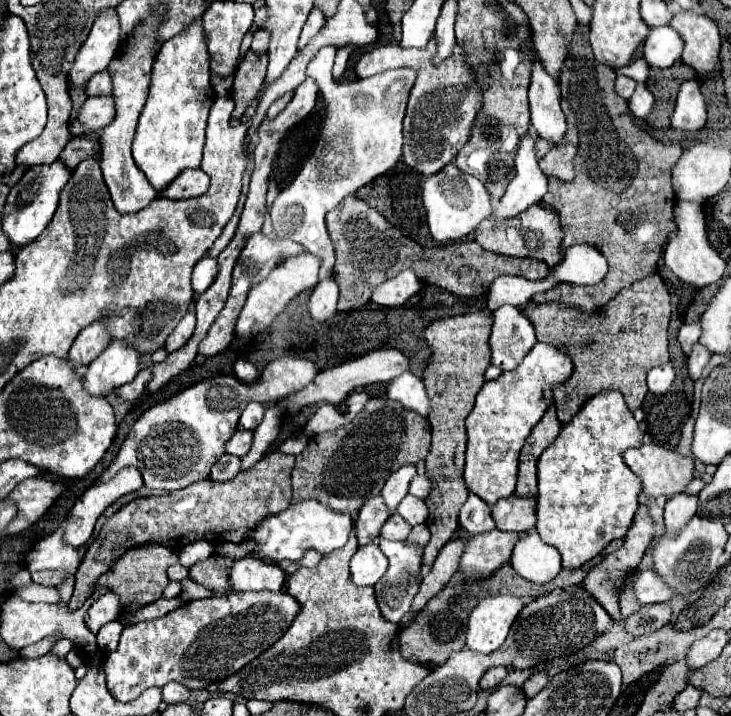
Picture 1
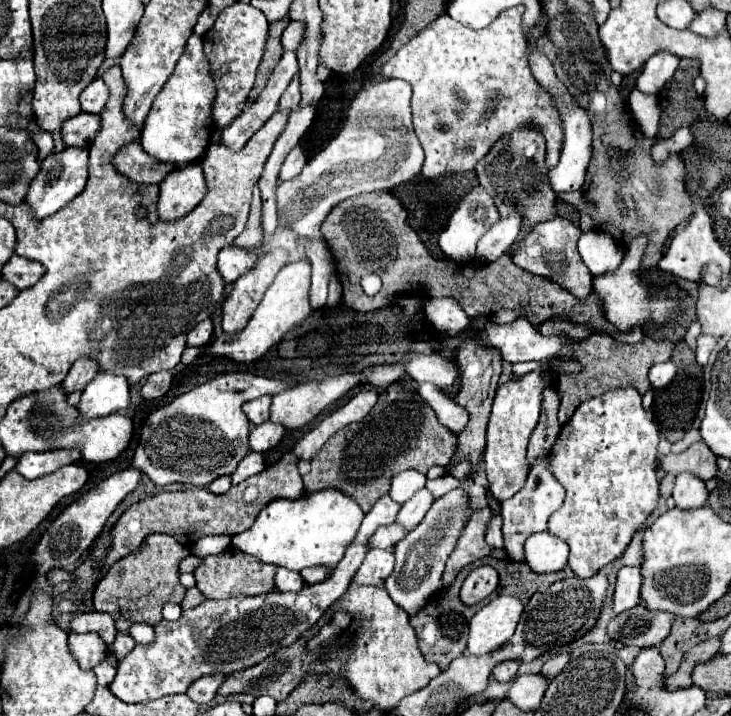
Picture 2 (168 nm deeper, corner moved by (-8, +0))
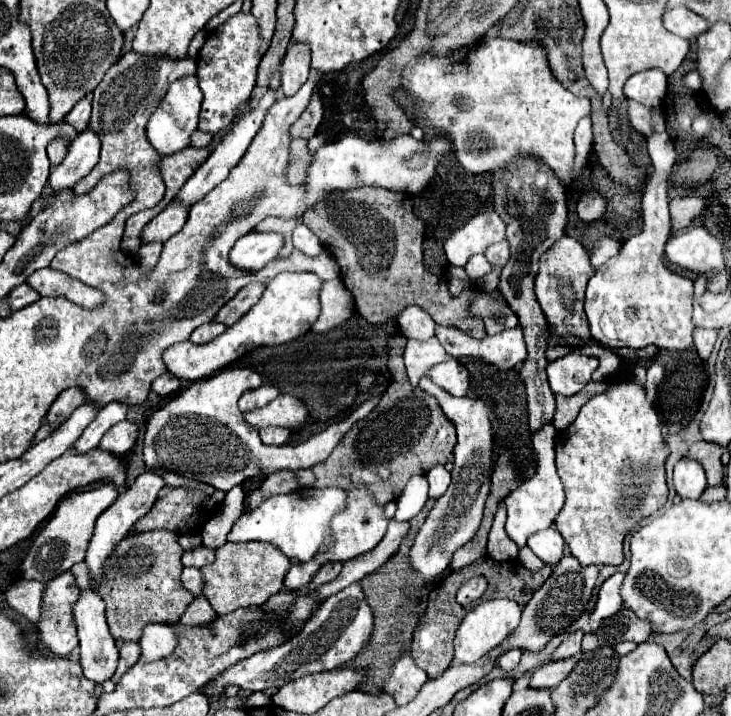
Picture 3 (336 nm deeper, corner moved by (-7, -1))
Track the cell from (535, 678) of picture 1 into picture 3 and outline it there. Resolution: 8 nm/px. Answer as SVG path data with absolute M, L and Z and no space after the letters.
M573 631L565 637L565 641L555 649L553 659L567 659L573 657L575 653L581 651L581 639L583 639L583 631Z

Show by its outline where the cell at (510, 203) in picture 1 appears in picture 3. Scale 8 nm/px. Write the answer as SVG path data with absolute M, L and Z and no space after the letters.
M501 241L501 243L491 245L491 247L485 251L485 257L487 257L487 261L489 261L493 267L503 267L503 265L509 261L509 243L507 243L507 241Z

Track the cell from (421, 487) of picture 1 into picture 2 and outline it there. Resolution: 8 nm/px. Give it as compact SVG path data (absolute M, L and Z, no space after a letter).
M420 488L420 492L416 492L412 496L412 500L408 500L408 502L402 504L396 522L402 524L406 530L416 528L422 522L422 518L426 516L426 512L430 510L432 502L434 502L432 492L428 488Z

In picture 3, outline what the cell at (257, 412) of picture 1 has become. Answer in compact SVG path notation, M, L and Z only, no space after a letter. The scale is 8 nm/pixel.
M261 385L257 389L251 389L241 395L239 399L239 409L241 411L251 411L255 407L263 407L271 403L279 395L279 389L275 385Z

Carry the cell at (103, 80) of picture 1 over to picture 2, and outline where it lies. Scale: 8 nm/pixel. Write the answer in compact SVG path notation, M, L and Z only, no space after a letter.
M96 78L82 94L80 94L80 104L84 112L102 112L110 96L110 88L104 84L102 78Z

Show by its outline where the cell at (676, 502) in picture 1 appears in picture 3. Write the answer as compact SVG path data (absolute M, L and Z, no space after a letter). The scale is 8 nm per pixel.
M683 457L677 461L673 483L681 499L699 499L707 487L703 467L699 467L697 461L689 457Z

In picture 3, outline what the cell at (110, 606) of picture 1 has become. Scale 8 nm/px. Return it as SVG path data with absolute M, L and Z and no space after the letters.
M67 571L67 573L63 573L63 575L55 577L53 581L49 581L49 583L45 585L45 591L43 591L41 617L39 617L39 621L35 623L35 627L37 627L37 631L39 631L39 639L41 639L43 647L51 649L51 653L55 653L55 655L59 655L59 657L69 655L79 644L77 629L75 629L75 619L72 614L72 606L78 599L80 592L81 590L71 571Z

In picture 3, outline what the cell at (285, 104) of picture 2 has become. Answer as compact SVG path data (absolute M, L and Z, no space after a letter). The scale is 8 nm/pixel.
M293 41L281 63L281 93L291 97L299 91L299 87L307 81L311 71L311 49L307 45L299 45Z

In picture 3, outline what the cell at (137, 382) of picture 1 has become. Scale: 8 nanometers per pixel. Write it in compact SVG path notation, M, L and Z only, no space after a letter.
M165 373L165 375L161 375L159 379L153 381L153 391L159 393L161 397L165 397L169 393L175 393L179 387L181 387L181 381L171 373Z

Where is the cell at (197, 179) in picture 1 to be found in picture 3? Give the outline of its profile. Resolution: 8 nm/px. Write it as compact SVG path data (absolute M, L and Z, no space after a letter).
M177 201L169 203L157 217L153 217L145 225L141 233L141 243L165 243L169 237L181 231L181 227L185 225L187 213L189 209L179 205Z

